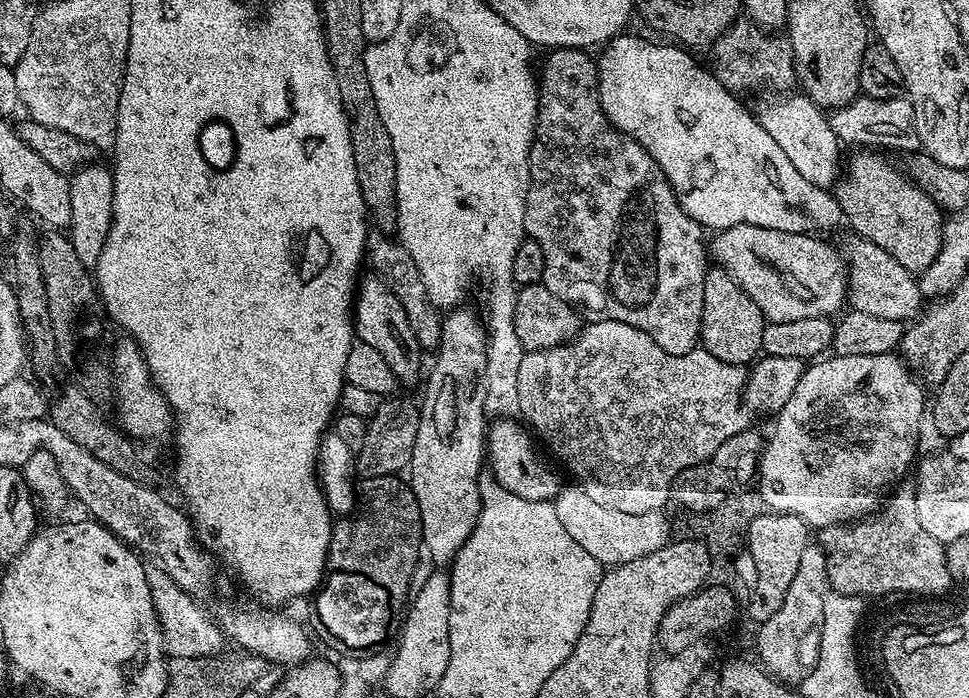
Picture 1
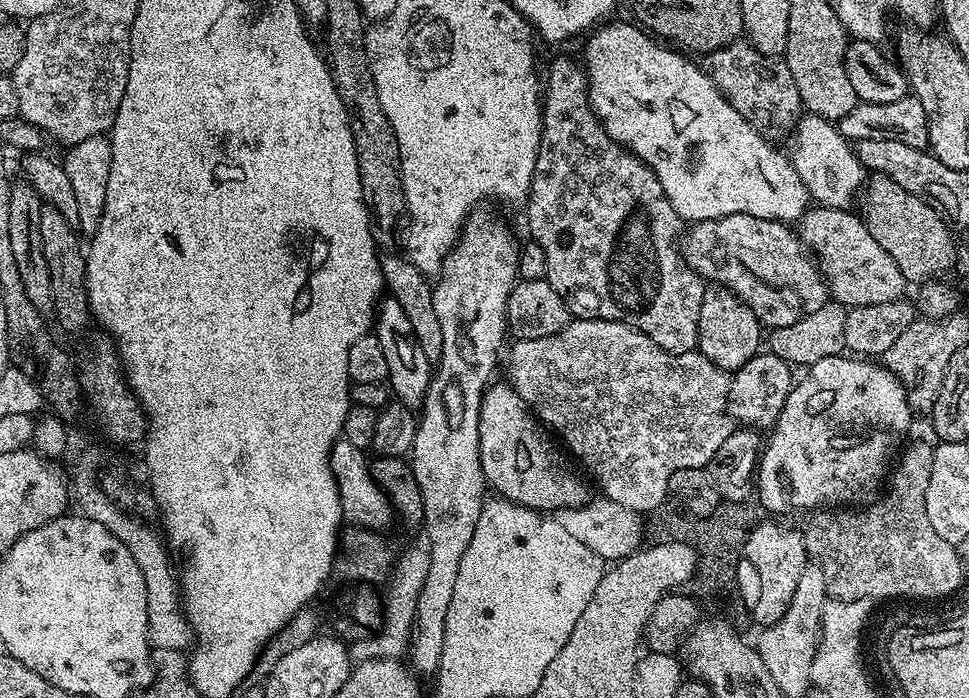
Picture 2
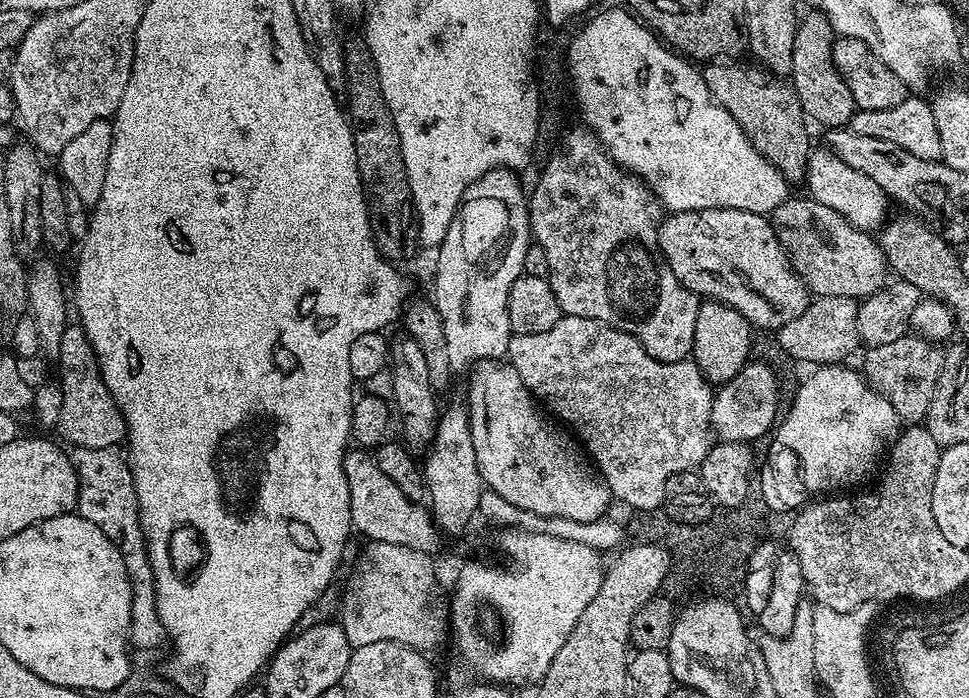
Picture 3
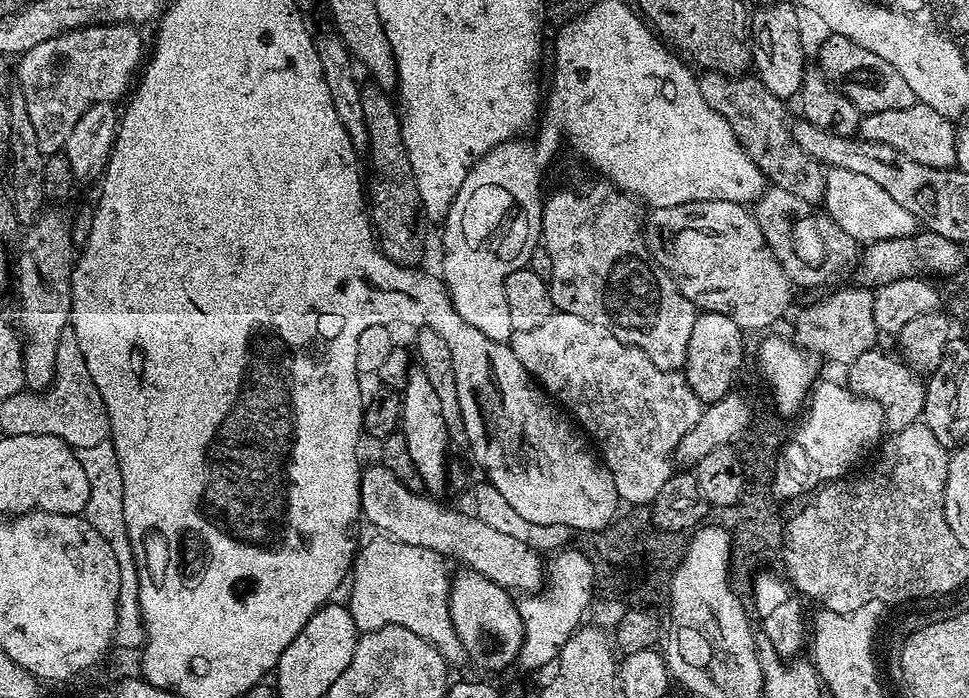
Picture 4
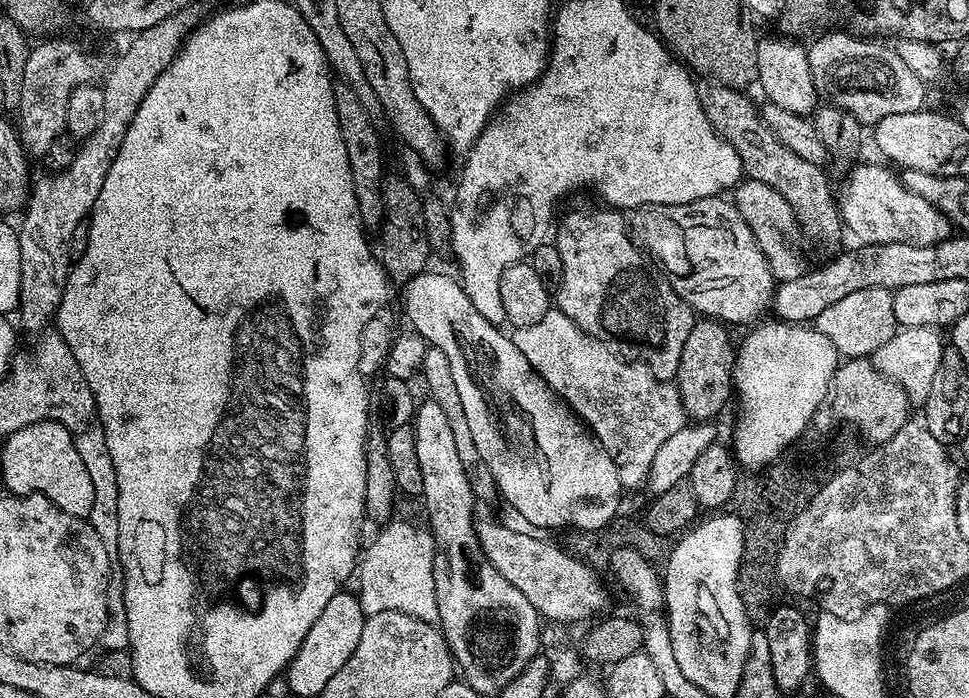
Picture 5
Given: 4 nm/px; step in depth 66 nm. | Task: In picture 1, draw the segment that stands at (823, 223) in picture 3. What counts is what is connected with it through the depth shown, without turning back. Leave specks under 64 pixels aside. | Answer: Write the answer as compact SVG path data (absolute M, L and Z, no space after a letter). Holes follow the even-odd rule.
M853 239L853 244L846 248L846 267L848 269L848 295L846 304L851 311L862 314L874 314L878 318L890 318L901 322L911 321L922 312L922 297L918 290L918 279L902 266L902 262L894 262L882 246L874 246L874 242Z

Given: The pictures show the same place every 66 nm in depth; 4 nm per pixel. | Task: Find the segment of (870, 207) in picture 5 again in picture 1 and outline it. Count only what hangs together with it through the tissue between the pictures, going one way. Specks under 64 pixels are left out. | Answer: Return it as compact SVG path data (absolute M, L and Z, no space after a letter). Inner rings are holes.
M784 94L779 98L765 100L768 101L758 111L762 130L766 130L766 134L778 142L786 158L790 158L806 182L814 182L814 186L819 188L831 189L842 172L842 145L834 130L830 130L828 116L810 97L803 94Z

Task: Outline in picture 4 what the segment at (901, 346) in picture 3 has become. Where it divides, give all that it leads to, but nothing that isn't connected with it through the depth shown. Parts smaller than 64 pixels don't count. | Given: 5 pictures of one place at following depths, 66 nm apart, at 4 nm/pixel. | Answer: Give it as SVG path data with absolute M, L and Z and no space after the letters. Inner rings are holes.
M873 346L866 350L866 354L858 354L858 358L847 365L846 372L846 386L855 396L870 398L884 405L884 426L889 433L915 424L923 417L925 381L899 355L891 356L888 352L879 352L879 347Z

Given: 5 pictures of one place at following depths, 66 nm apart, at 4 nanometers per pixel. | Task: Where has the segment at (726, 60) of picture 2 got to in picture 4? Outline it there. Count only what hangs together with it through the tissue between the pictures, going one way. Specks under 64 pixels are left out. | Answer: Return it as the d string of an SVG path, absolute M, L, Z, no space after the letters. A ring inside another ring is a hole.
M704 70L699 73L698 79L702 98L706 98L706 106L710 106L710 110L722 114L722 118L726 118L726 122L730 122L730 130L734 130L742 150L746 150L746 154L752 159L754 166L758 170L762 170L765 181L771 187L790 190L790 194L795 194L797 198L802 198L814 206L819 205L824 199L826 172L820 163L812 160L804 153L802 146L798 146L798 142L794 142L790 127L790 115L788 116L787 110L784 109L787 108L785 101L779 100L774 94L770 94L770 90L766 90L766 86L762 86L762 82L752 74L723 76L720 72Z

